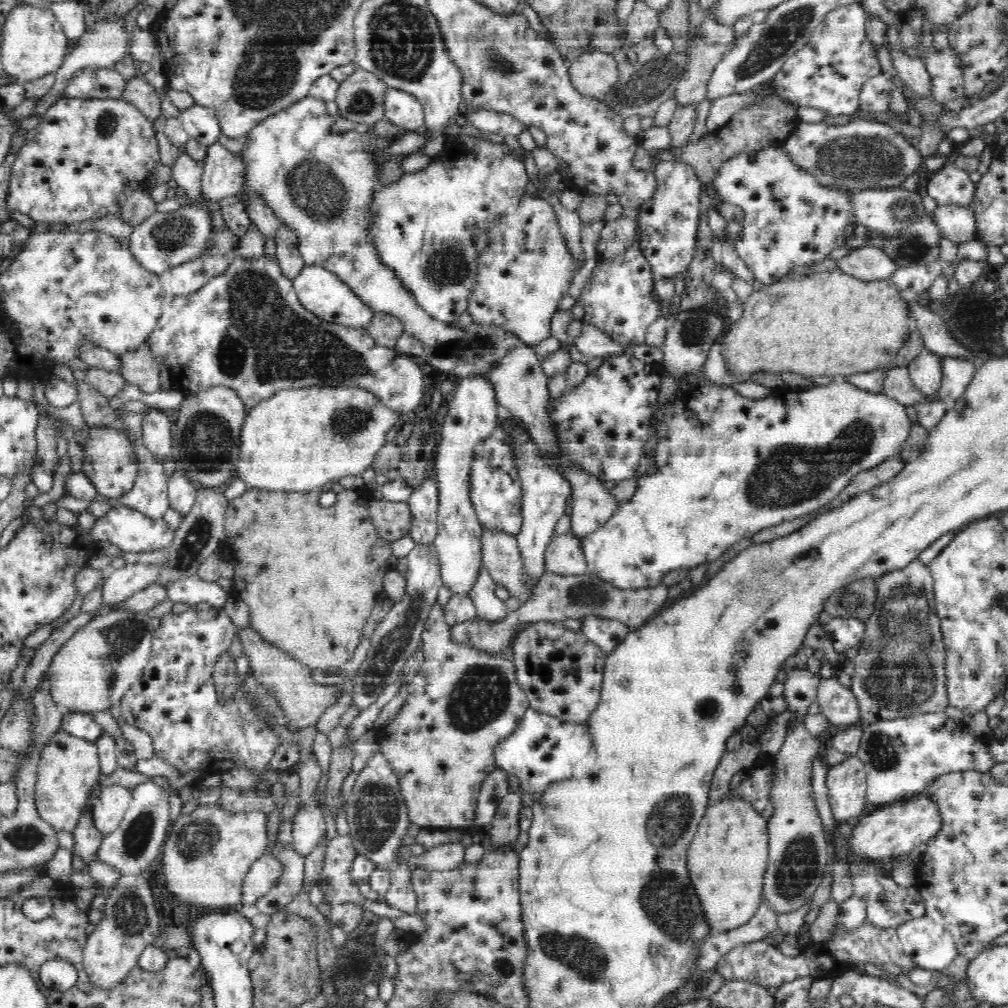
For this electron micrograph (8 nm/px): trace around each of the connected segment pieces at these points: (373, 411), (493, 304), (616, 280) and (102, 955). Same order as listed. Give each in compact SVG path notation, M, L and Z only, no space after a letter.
M338 386L285 390L268 401L259 402L247 412L239 434L239 458L234 468L236 479L246 484L247 492L320 492L340 478L360 476L370 468L378 450L386 446L388 430L399 423L394 413L364 390L340 389Z
M526 197L522 206L510 214L505 221L498 225L498 230L490 230L489 251L479 254L480 286L473 294L472 304L468 313L473 322L480 324L497 324L506 326L521 338L527 345L536 348L550 335L550 324L556 312L560 312L560 304L564 296L570 296L576 272L580 270L578 262L570 253L564 234L560 232L560 225L556 212L545 201L533 197Z
M637 241L626 254L604 263L593 273L593 281L583 290L580 299L585 305L585 322L601 328L622 346L644 345L647 328L665 314L665 308L653 296L653 283L652 271Z
M147 875L120 877L109 889L100 923L87 937L83 968L96 987L115 987L133 968L142 951L160 936L160 916Z

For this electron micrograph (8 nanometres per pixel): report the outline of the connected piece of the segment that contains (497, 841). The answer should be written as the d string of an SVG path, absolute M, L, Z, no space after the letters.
M524 791L508 793L498 806L491 827L491 840L493 848L516 842L520 834L520 817L524 804L522 804Z

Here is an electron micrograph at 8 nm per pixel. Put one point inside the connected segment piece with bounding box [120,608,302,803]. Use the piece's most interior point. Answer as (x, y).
(193, 729)

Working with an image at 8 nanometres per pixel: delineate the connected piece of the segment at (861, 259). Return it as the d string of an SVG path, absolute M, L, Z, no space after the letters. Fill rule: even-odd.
M865 247L850 251L847 256L836 259L836 271L863 281L888 280L896 265L878 247Z

